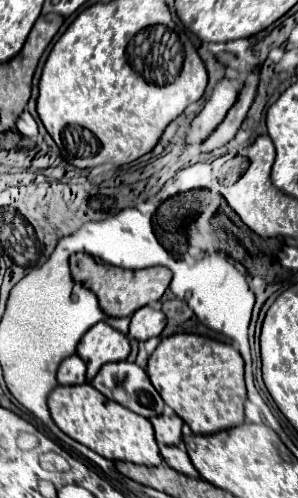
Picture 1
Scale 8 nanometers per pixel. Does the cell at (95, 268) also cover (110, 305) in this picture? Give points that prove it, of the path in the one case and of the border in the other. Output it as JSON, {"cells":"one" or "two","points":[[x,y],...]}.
{"cells":"one","points":[[104,288],[107,305]]}

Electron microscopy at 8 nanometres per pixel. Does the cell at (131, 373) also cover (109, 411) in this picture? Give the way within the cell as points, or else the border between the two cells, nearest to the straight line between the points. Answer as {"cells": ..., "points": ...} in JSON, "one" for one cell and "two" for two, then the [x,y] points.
{"cells":"two","points":[[91,384],[96,390],[104,394],[106,398],[116,401],[128,408],[128,410],[132,410],[132,412],[149,419]]}

